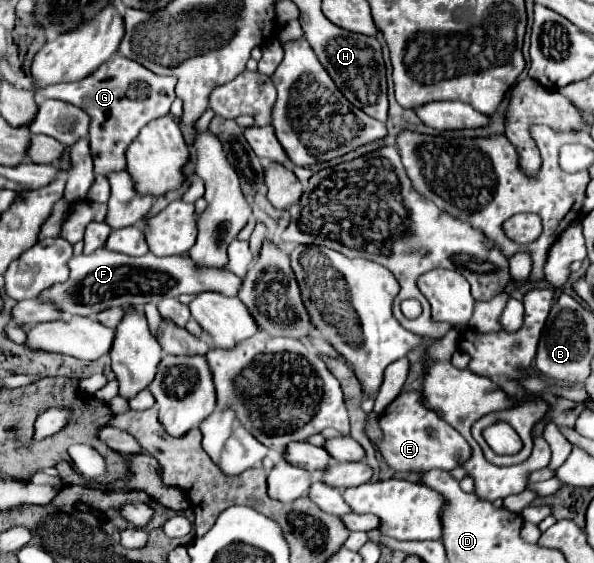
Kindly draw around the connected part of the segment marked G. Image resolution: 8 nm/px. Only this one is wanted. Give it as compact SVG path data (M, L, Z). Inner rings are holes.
M113 56L91 76L69 82L69 84L53 84L39 90L45 98L57 98L69 104L83 108L91 116L89 144L93 154L95 172L107 176L109 172L125 168L125 150L135 140L137 132L155 118L169 114L169 108L175 100L175 76L157 76L143 68L141 64L127 60L123 56ZM137 86L137 98L127 98L127 92Z

